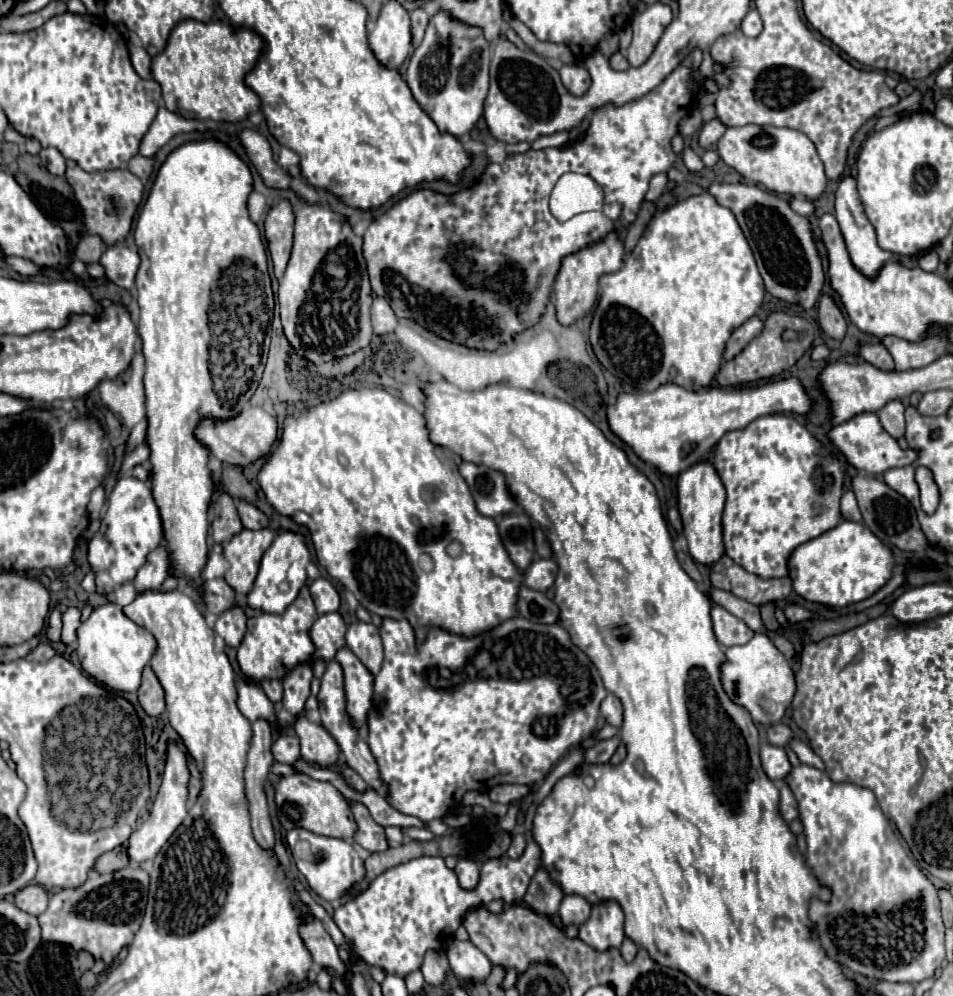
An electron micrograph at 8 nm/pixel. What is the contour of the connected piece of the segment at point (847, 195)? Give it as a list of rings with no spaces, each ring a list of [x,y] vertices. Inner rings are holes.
[[[842,176],[842,180],[838,182],[838,190],[836,190],[836,220],[840,224],[840,230],[844,234],[844,240],[846,240],[848,252],[850,252],[850,258],[856,264],[856,268],[860,268],[862,274],[866,274],[866,276],[874,276],[892,258],[892,254],[884,252],[876,244],[876,232],[874,232],[874,226],[870,224],[870,220],[864,214],[864,206],[860,202],[854,176]]]

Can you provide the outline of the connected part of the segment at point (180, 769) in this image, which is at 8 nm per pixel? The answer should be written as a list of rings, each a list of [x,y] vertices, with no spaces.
[[[168,744],[168,758],[166,758],[166,770],[162,776],[162,784],[158,790],[158,796],[154,800],[154,806],[150,810],[150,818],[128,838],[126,844],[126,854],[130,858],[132,864],[140,864],[146,860],[152,860],[156,856],[156,852],[166,844],[166,840],[172,836],[172,832],[180,826],[180,820],[184,820],[188,808],[186,808],[186,800],[188,800],[188,764],[186,764],[186,754],[174,744]]]

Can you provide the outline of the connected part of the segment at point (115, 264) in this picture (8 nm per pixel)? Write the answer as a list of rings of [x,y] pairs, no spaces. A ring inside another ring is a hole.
[[[124,244],[110,246],[104,250],[100,264],[106,268],[108,280],[112,280],[122,288],[132,288],[138,272],[138,264],[140,264],[138,248]]]

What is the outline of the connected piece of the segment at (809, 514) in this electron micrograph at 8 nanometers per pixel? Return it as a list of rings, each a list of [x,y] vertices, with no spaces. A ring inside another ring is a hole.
[[[770,414],[756,418],[742,430],[732,430],[716,444],[712,464],[726,488],[726,506],[722,514],[722,534],[726,554],[752,574],[762,578],[788,576],[788,558],[800,544],[838,526],[842,520],[840,498],[844,470],[832,452],[828,452],[796,418]]]

